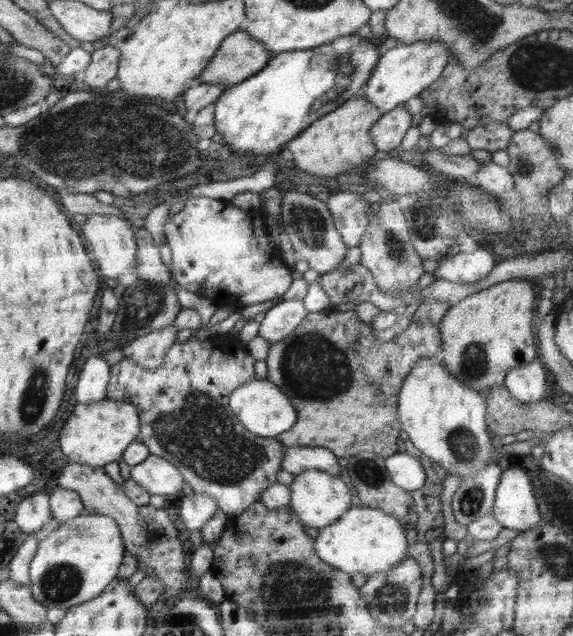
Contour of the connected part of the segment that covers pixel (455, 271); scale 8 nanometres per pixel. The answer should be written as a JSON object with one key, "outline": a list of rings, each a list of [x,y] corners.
{"outline":[[[483,248],[469,253],[457,253],[438,258],[438,267],[434,279],[449,281],[456,284],[478,284],[496,266],[495,255]]]}

